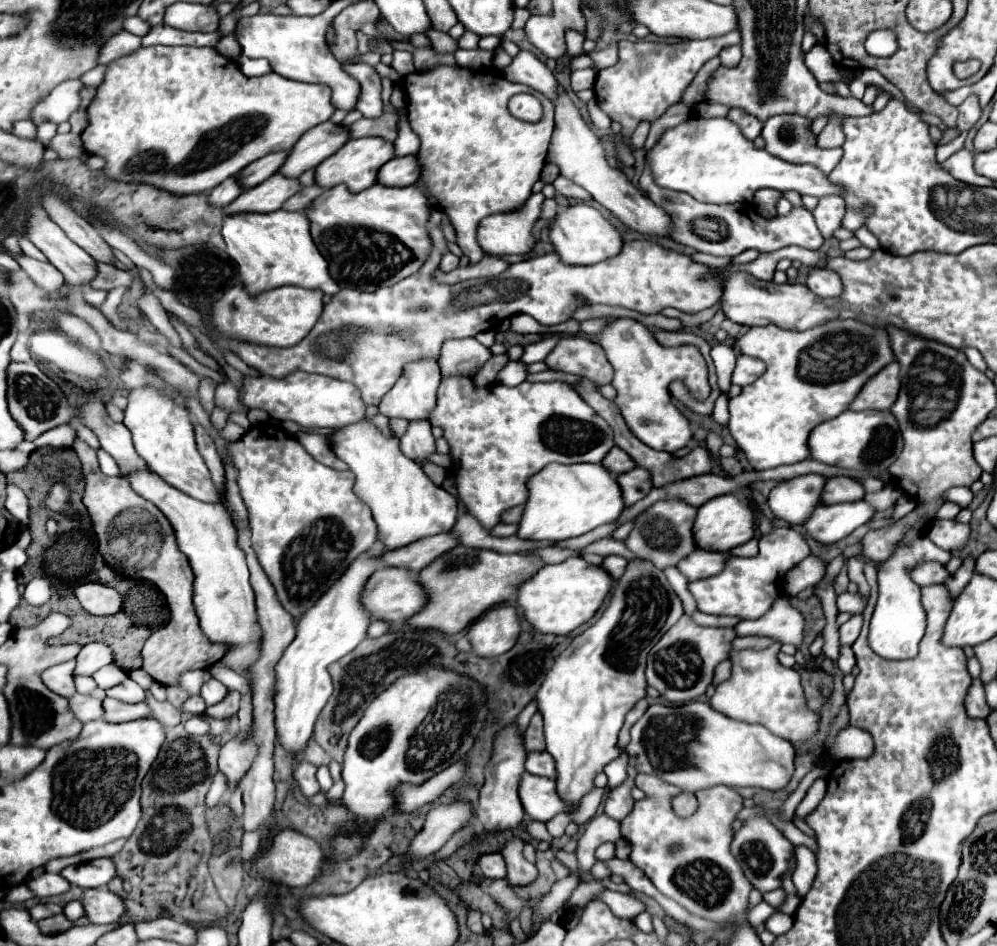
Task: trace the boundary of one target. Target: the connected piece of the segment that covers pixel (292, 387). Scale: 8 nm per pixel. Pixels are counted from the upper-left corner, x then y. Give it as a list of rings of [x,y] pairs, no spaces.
[[[294,372],[282,380],[260,376],[260,378],[244,378],[244,394],[240,396],[242,404],[248,408],[262,408],[274,420],[292,420],[302,428],[342,428],[348,424],[356,424],[364,418],[364,402],[358,398],[358,390],[350,386],[350,382],[334,380],[322,374],[308,374],[308,372]]]

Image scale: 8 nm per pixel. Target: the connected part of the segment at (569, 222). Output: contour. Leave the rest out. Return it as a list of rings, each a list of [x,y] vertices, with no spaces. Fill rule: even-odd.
[[[574,204],[568,206],[564,212],[558,212],[554,224],[550,226],[550,242],[564,264],[578,264],[578,266],[596,264],[600,260],[612,258],[622,248],[618,228],[610,220],[606,220],[600,214],[600,210],[588,204]]]

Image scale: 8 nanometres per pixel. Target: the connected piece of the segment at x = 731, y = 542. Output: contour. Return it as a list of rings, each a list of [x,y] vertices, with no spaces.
[[[724,494],[708,500],[698,508],[698,516],[692,528],[694,542],[702,550],[714,550],[714,552],[730,552],[732,548],[748,542],[754,536],[754,516],[752,510],[742,504],[734,494]]]

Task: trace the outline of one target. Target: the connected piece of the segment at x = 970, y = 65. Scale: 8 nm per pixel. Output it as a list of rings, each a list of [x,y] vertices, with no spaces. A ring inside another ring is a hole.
[[[968,60],[964,62],[956,62],[953,66],[954,73],[960,79],[966,79],[975,74],[981,66],[978,60]]]

